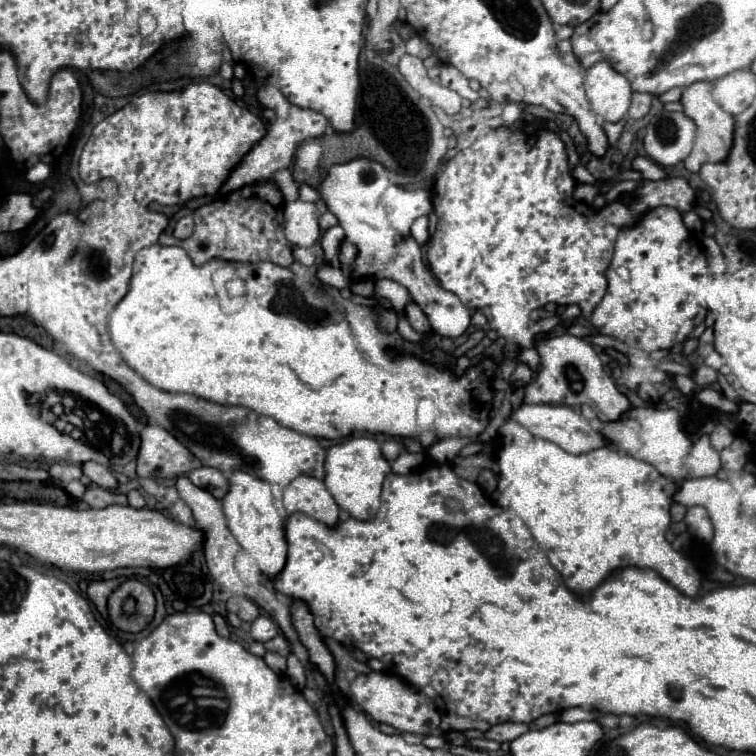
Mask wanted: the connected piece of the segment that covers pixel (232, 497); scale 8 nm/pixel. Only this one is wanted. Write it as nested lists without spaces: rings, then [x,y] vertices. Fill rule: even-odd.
[[[234,471],[230,473],[230,491],[222,499],[222,507],[228,521],[228,529],[232,531],[240,547],[254,557],[258,569],[266,577],[278,575],[286,563],[286,539],[284,539],[284,521],[274,507],[270,483],[266,483],[264,479],[254,479],[244,471]]]

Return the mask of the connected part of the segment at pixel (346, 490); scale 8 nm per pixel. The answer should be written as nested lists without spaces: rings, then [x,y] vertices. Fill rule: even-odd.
[[[350,437],[346,443],[334,445],[326,451],[326,477],[324,485],[332,493],[340,509],[356,519],[368,521],[376,515],[380,507],[380,491],[384,477],[390,473],[390,463],[382,457],[380,443],[372,437]]]

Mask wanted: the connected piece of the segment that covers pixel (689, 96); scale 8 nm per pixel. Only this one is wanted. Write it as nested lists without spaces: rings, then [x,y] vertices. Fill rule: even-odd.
[[[694,83],[690,85],[684,95],[682,95],[682,105],[684,113],[696,121],[698,131],[696,131],[696,141],[692,147],[692,153],[686,157],[684,165],[688,171],[698,173],[702,163],[718,163],[728,157],[728,151],[732,147],[732,135],[734,135],[734,117],[726,111],[722,111],[710,97],[710,85],[708,83]]]

